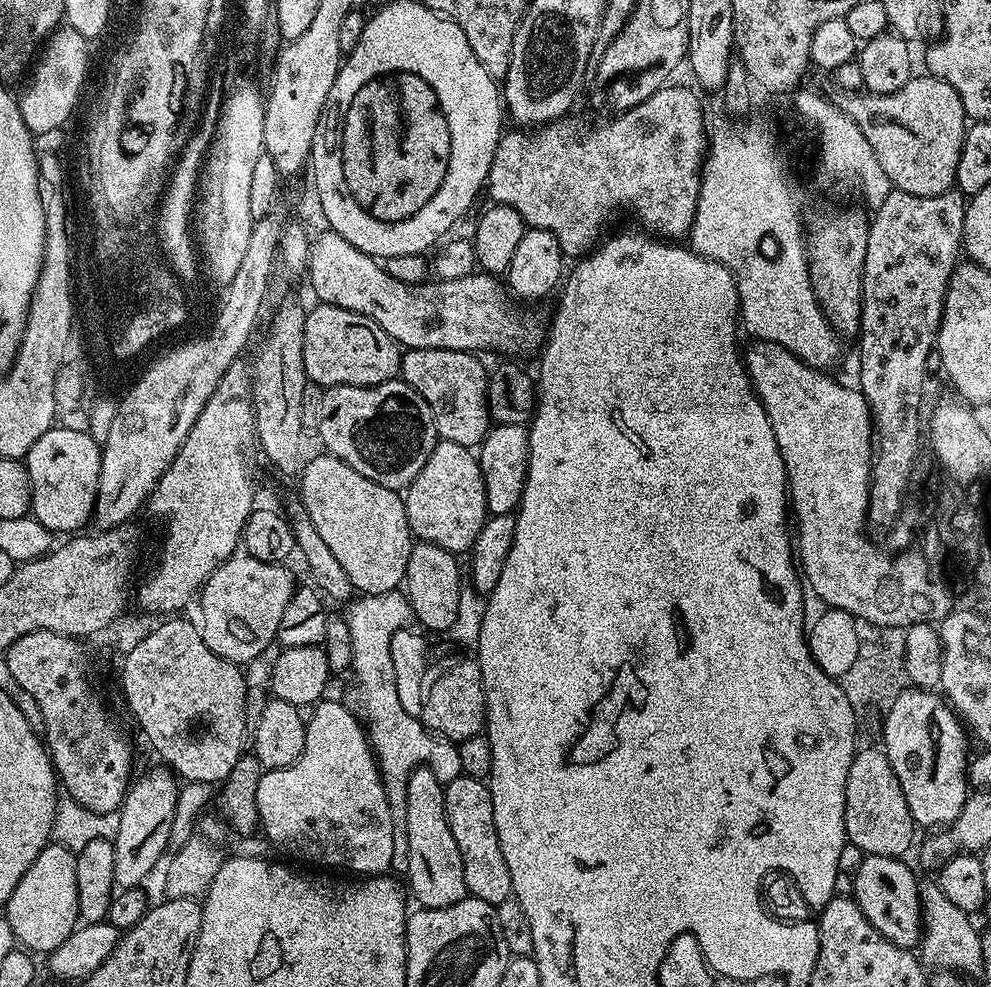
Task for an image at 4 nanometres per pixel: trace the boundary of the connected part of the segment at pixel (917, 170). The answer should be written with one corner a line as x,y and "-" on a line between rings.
913,75
897,92
879,98
863,91
839,91
834,103
860,127
866,142
870,142
870,150
878,158
878,166
886,170
886,178
890,178
895,191
933,196
953,191
966,117
962,98
958,98
950,82
939,76
923,75

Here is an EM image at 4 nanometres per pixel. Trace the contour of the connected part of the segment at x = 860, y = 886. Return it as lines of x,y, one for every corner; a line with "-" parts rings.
865,856
862,866
858,866
851,877
850,892
874,930
881,932
899,948
912,950
922,940
922,884
921,881
916,881
915,874
904,863
903,859
895,856

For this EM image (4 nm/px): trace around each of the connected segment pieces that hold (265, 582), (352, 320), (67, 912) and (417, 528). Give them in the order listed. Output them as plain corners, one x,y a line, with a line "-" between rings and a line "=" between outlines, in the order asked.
233,554
204,581
198,596
204,641
214,654
237,666
247,666
276,640
278,622
290,606
298,581
284,564
267,564
247,554
=
321,304
315,305
315,309
310,310
306,315
305,320
305,336
304,336
304,346
303,346
303,356
304,356
304,366
306,377
309,381
323,387
336,387
338,385
362,385
368,387
370,385
380,385
384,384
388,380
395,379
399,375
400,370
400,358
402,355
402,350
399,345
393,342
388,334
376,322
370,318
366,318
364,315
360,315
357,312
346,310
342,307
335,307
332,304
=
50,842
38,858
34,858
30,870
22,874
22,882
14,886
14,894
10,894
6,909
8,928
25,944
21,944
25,949
50,954
77,928
80,911
76,857
77,853
66,846
=
437,439
430,458
426,458
426,466
422,466
418,478
408,485
404,505
408,511
408,524
419,539
434,542
447,552
467,553
490,515
477,453
466,446
458,446
458,442

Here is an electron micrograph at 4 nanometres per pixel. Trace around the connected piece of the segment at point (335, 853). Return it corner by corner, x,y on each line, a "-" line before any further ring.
331,698
321,700
311,712
306,720
306,738
299,758
285,768
267,769
260,777
256,805
262,832
264,828
274,847
300,860
313,860
316,864
345,864
365,877
387,873
392,860
397,859
394,822
390,818
390,802
386,798
384,780
380,777
365,725
355,711
352,713
346,705

